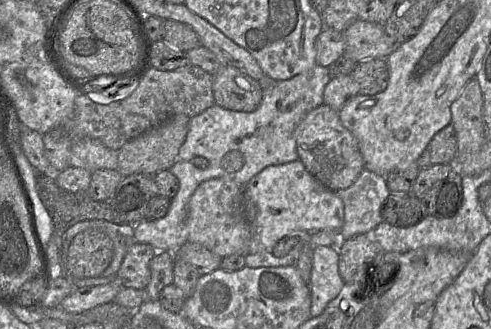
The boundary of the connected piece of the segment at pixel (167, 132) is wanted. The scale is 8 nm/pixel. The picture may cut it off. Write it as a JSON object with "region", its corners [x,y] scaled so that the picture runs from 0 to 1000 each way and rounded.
{"region":[[[363,347],[332,377],[301,395],[255,435],[240,456],[240,520],[251,535],[269,529],[297,529],[314,535],[318,526],[346,514],[360,489],[365,453],[379,422],[387,356]]]}

